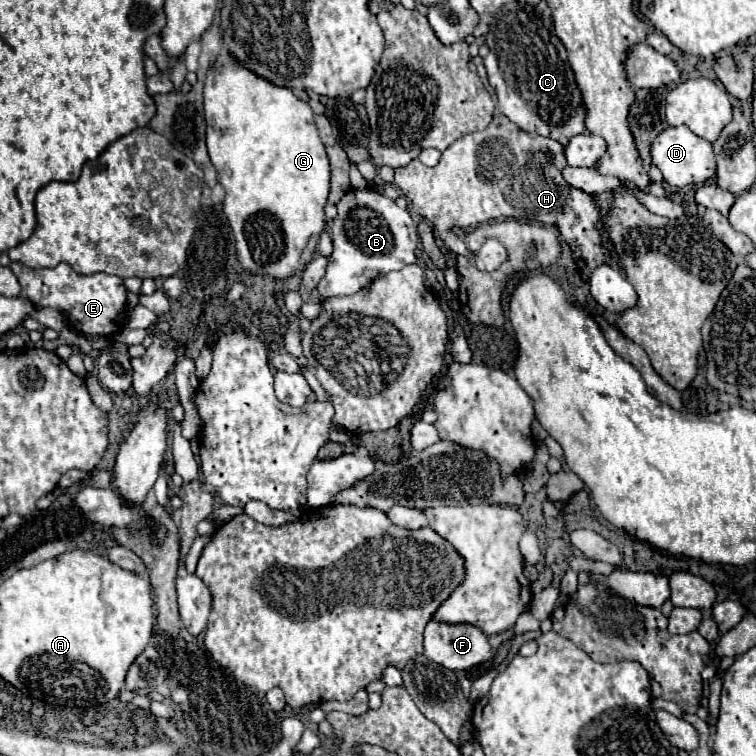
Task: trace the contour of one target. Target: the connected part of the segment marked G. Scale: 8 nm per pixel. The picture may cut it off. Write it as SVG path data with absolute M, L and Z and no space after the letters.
M228 57L228 61L224 63L224 67L218 71L216 67L208 69L206 75L206 83L204 83L204 117L206 117L206 145L208 145L208 153L212 159L212 165L218 171L218 181L224 185L226 189L226 199L224 199L224 213L230 221L234 239L236 239L236 249L238 249L238 259L242 263L242 267L250 273L262 273L274 279L288 279L294 273L300 273L304 269L304 265L312 259L314 251L316 251L316 243L320 239L320 233L326 227L326 215L324 215L324 205L328 199L330 191L330 165L329 159L322 145L320 137L318 137L318 129L314 123L314 113L312 107L308 103L304 103L302 99L298 99L292 89L288 87L278 87L274 83L270 83L268 79L256 75L252 69L248 69L244 63L240 63L234 57Z

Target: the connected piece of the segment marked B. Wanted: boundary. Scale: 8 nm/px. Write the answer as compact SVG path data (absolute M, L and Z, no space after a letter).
M350 189L336 203L336 209L338 215L330 227L334 251L330 255L326 275L316 287L320 297L354 295L358 289L374 281L374 277L380 277L390 271L400 271L402 267L416 261L416 225L410 213L406 209L400 209L392 199L372 189Z

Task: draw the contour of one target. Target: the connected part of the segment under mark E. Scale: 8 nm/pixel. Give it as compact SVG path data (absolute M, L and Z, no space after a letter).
M10 263L10 269L22 285L22 297L30 297L30 301L40 307L52 307L64 313L70 325L88 337L112 335L126 323L126 287L122 277L108 273L82 275L70 269L66 263L60 263L52 269L30 269L22 263Z

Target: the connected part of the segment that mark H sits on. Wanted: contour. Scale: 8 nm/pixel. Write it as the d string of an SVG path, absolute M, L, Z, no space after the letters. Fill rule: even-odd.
M494 115L486 129L454 141L442 153L436 167L426 167L414 159L406 167L396 169L394 185L408 197L412 209L434 225L434 235L442 237L446 247L458 255L467 256L469 251L464 241L452 233L452 227L476 227L500 215L514 219L526 215L526 219L558 227L560 237L572 249L572 257L584 263L580 269L582 279L588 279L598 265L610 261L610 253L598 229L602 211L592 195L564 181L564 167L568 167L568 163L564 147L558 141L526 133L510 123L508 117Z

